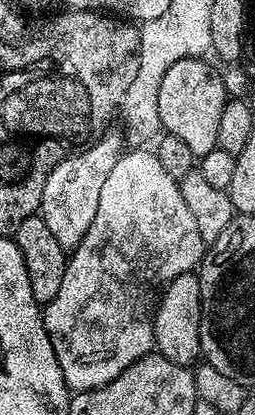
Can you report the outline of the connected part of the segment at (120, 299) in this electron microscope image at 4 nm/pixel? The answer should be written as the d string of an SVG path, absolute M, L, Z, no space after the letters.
M134 149L138 150L123 153L116 160L116 168L108 172L108 180L100 188L100 204L92 219L92 228L84 232L84 240L67 257L64 281L42 312L48 340L52 340L52 352L56 352L60 372L64 372L71 392L95 390L116 380L124 368L155 349L156 294L142 290L142 286L161 287L176 276L191 273L201 263L204 253L200 228L196 228L192 212L184 205L184 196L180 196L179 179L164 172L153 149Z

